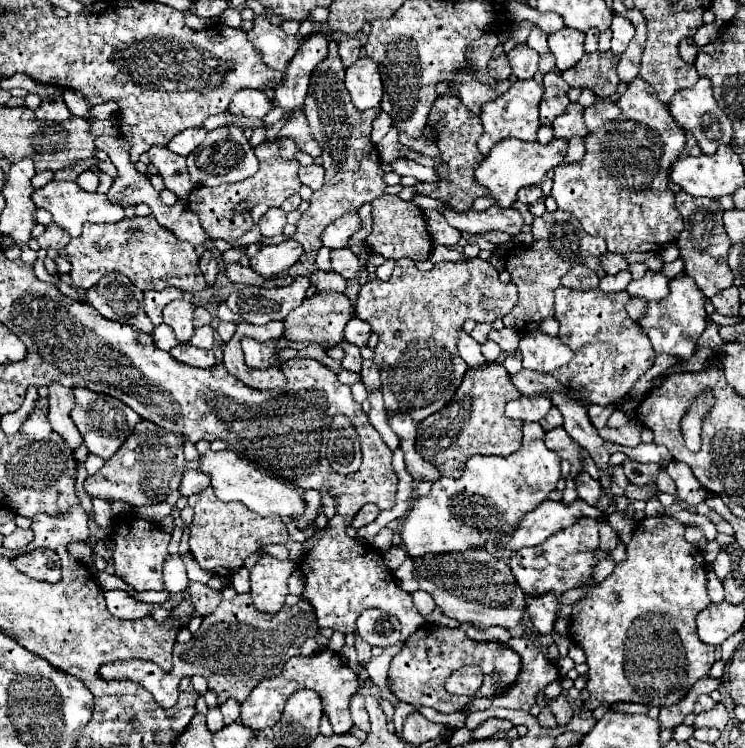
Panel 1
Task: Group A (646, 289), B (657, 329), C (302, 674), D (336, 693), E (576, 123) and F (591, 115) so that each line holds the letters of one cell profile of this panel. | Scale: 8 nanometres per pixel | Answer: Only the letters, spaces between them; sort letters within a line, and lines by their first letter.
A
B
C D
E
F

